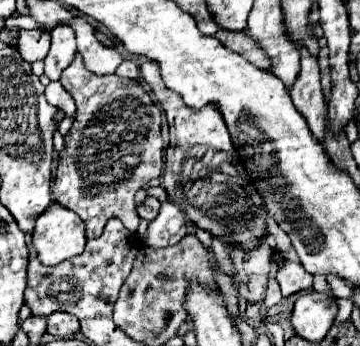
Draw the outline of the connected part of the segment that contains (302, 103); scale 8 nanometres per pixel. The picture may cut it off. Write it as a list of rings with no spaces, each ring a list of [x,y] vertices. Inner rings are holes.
[[[301,49],[301,71],[293,87],[289,87],[289,95],[297,111],[307,119],[313,135],[319,141],[323,141],[321,129],[325,129],[327,105],[321,93],[319,63],[317,63],[317,57],[309,53],[309,49]]]

